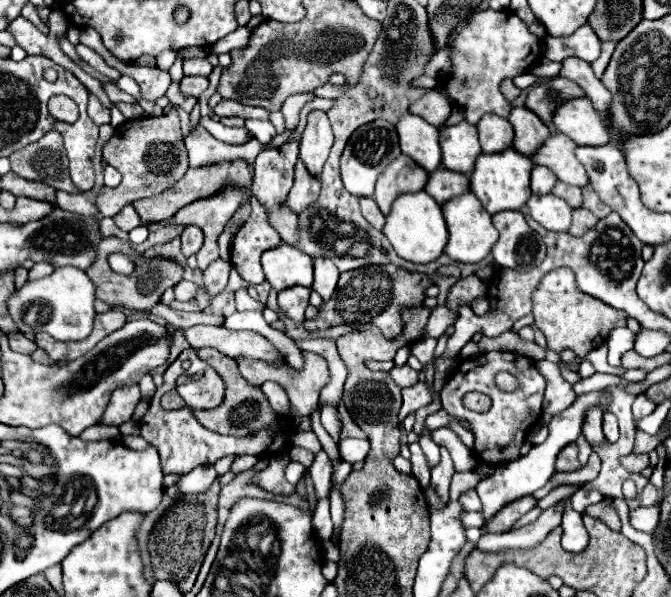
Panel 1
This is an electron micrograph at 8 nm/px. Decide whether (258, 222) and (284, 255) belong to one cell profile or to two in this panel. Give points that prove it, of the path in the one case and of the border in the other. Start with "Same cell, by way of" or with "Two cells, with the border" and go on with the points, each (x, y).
Two cells, with the border (267, 281), (261, 266), (262, 253), (268, 249), (279, 247), (283, 242)

